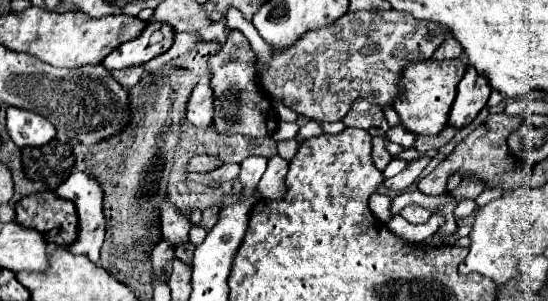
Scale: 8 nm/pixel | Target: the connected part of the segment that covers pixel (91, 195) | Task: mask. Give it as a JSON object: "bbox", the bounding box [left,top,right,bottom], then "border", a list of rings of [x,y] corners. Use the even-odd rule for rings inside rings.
{"bbox":[56,173,104,263],"border":[[[72,173],[58,189],[56,195],[62,199],[68,199],[76,205],[78,213],[78,237],[72,245],[66,245],[68,251],[76,255],[88,255],[94,263],[100,261],[100,247],[104,243],[104,215],[102,215],[102,189],[100,185],[88,175],[88,173]]]}

